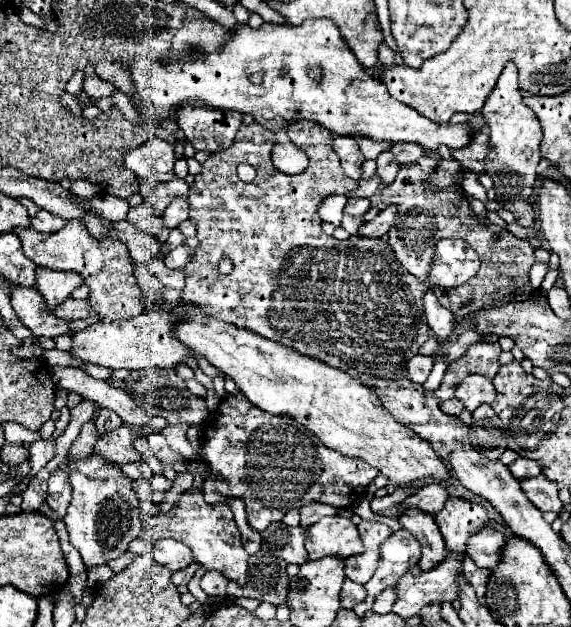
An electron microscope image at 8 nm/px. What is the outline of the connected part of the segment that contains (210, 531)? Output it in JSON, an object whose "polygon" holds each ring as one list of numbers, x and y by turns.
{"polygon":[[189,490,189,492,181,494,181,504,175,506,171,512,165,512,165,514,159,514,151,520,145,520,143,534,151,542,157,542,161,538,173,538,173,540,185,542,193,550,195,560,199,564,203,564,207,570,217,570,227,580,237,582,239,586,245,586,249,554,245,552,245,548,241,544,239,530,233,520,233,512,227,504,209,506,209,504,205,504,201,492]]}

